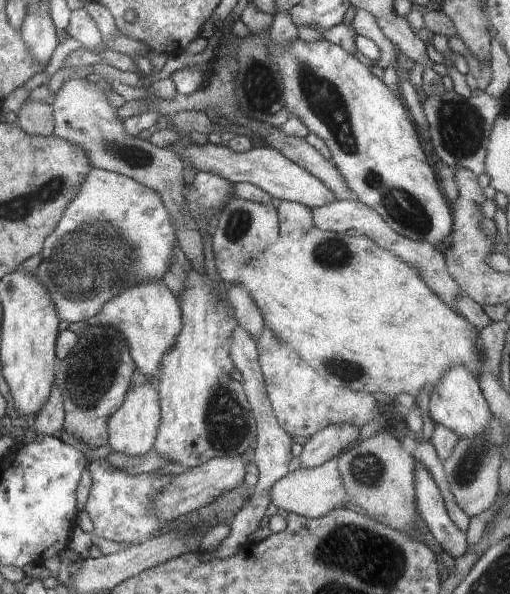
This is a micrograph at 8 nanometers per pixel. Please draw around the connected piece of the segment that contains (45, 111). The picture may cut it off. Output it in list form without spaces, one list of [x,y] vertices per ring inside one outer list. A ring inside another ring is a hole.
[[[27,99],[17,115],[17,122],[31,135],[49,137],[55,132],[55,114],[52,106],[43,100],[36,102]]]

